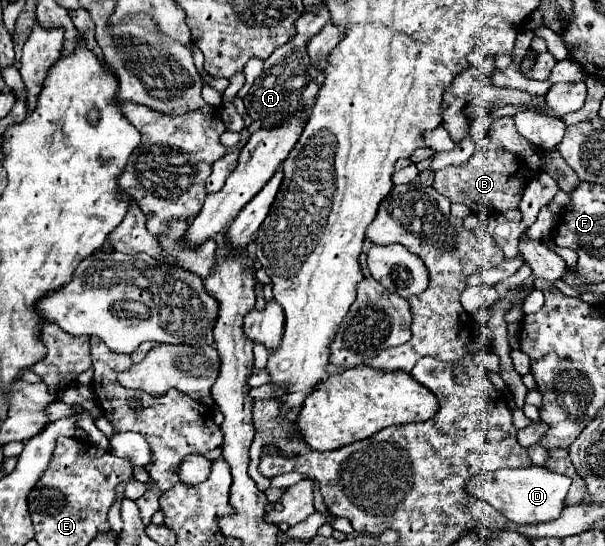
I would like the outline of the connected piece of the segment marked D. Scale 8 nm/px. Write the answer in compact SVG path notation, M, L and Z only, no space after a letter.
M522 467L522 469L500 469L492 473L478 473L466 483L466 493L486 501L498 513L502 513L508 521L518 525L544 523L556 519L564 509L564 497L570 489L572 479L566 475L558 475L548 471L546 467Z

